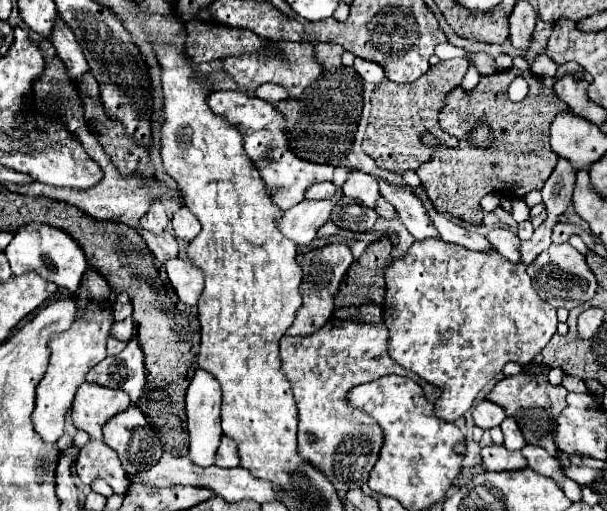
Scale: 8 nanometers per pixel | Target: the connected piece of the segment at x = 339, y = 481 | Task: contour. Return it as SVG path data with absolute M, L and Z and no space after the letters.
M330 317L322 329L306 337L288 337L280 341L282 371L292 383L300 413L298 451L314 467L326 473L338 491L362 487L378 461L382 447L382 427L366 411L350 407L346 395L362 381L374 381L384 375L404 375L424 383L412 371L406 371L388 355L388 331L384 323L358 323Z

